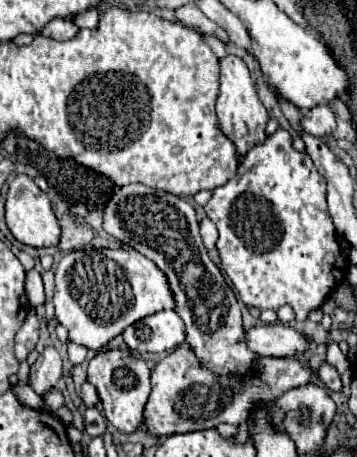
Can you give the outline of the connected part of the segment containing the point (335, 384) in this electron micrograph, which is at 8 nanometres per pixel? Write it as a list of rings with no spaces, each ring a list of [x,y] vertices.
[[[323,363],[323,365],[319,367],[317,375],[319,375],[319,379],[327,385],[327,389],[331,389],[331,391],[341,391],[341,377],[339,377],[339,371],[337,371],[333,365]]]

